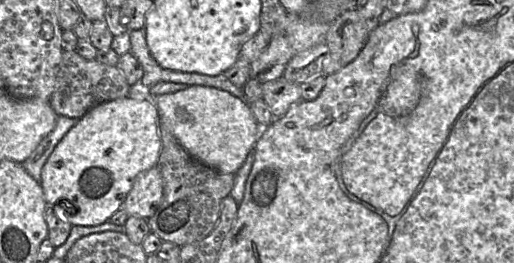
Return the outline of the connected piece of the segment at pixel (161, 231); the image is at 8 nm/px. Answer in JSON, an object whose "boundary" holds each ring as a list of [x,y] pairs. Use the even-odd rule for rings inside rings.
{"boundary":[[[160,122],[160,152],[156,167],[163,179],[163,199],[155,214],[148,218],[151,232],[163,241],[184,246],[207,237],[215,228],[223,199],[231,193],[234,174],[221,173],[191,157],[170,128]]]}

